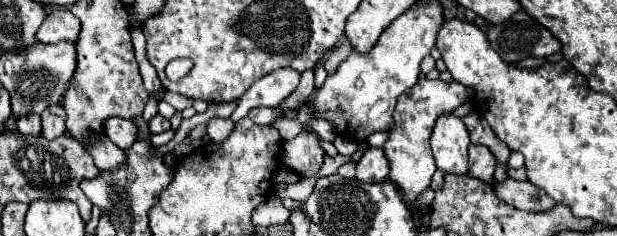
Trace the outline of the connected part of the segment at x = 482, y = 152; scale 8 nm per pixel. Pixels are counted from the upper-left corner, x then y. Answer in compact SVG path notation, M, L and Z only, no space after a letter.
M469 146L469 176L479 178L487 184L493 184L493 172L495 172L495 156L487 146Z

